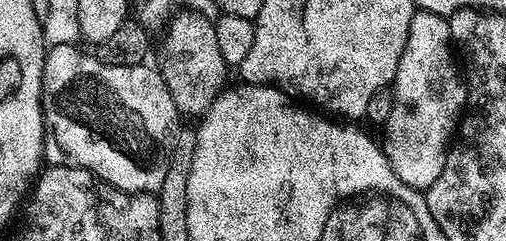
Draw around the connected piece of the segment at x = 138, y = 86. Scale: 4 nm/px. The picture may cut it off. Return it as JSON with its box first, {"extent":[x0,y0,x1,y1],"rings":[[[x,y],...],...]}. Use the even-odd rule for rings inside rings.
{"extent":[42,45,178,195],"rings":[[[54,45],[44,54],[44,70],[42,71],[42,111],[44,112],[44,161],[49,166],[53,165],[73,165],[75,169],[85,169],[90,171],[101,181],[108,185],[113,185],[115,189],[120,189],[124,193],[147,195],[159,194],[162,187],[162,179],[166,179],[166,167],[170,163],[172,154],[172,137],[178,128],[178,114],[176,104],[170,95],[170,91],[164,82],[163,72],[151,69],[151,64],[145,63],[134,67],[118,67],[117,65],[107,65],[102,63],[100,58],[91,52],[83,53],[76,45]]]}

